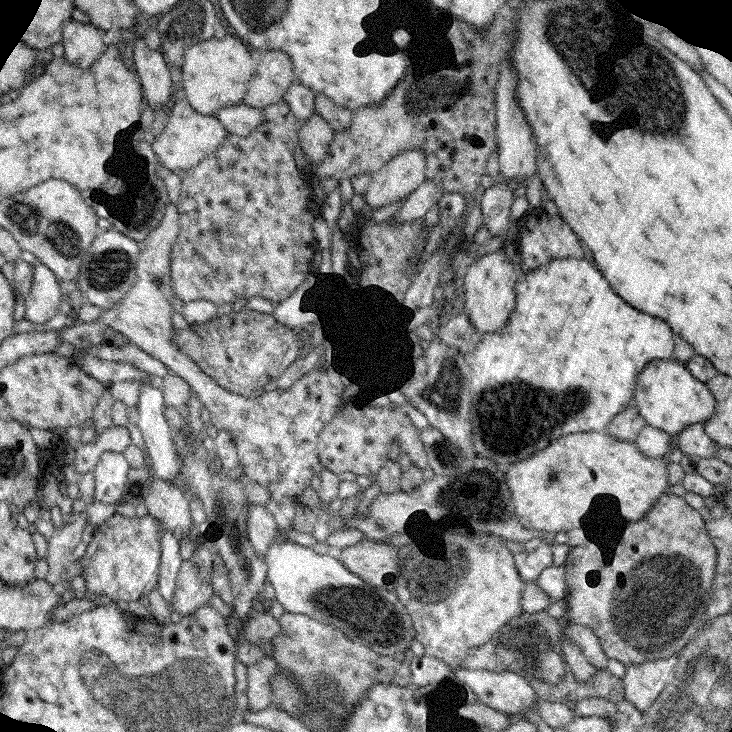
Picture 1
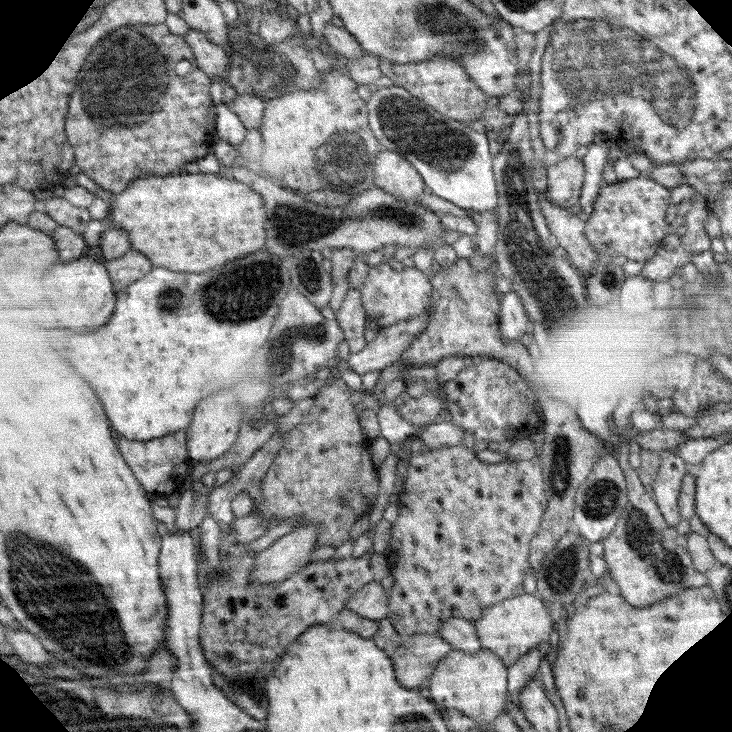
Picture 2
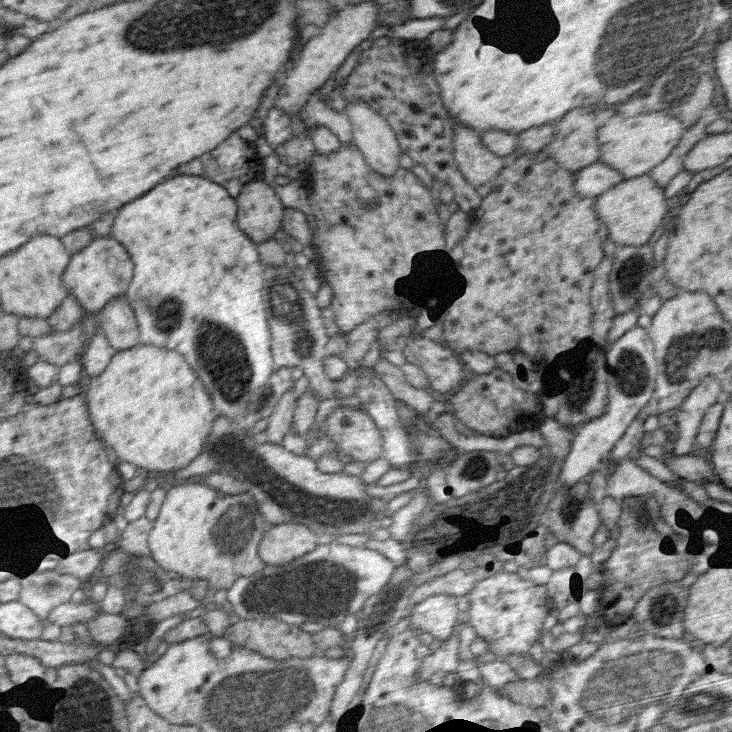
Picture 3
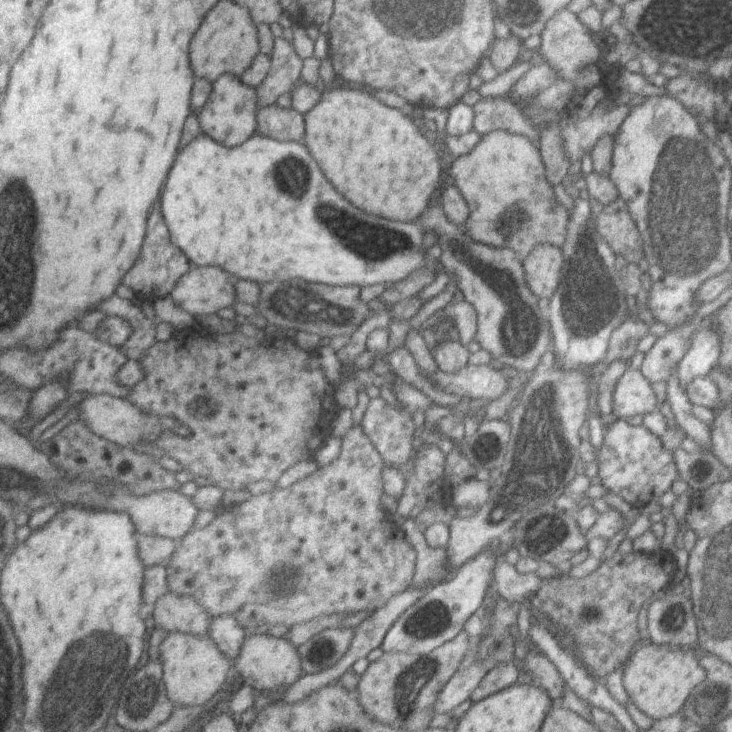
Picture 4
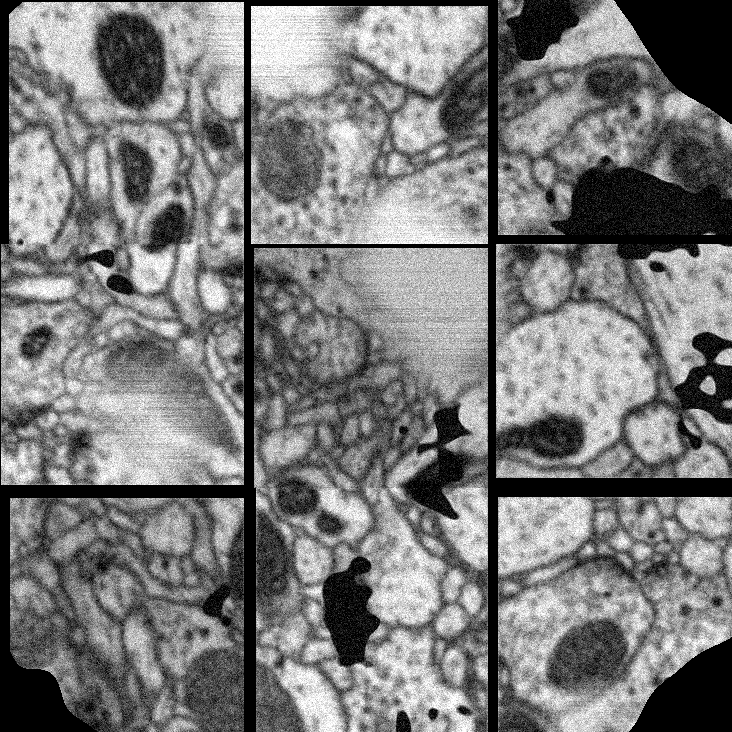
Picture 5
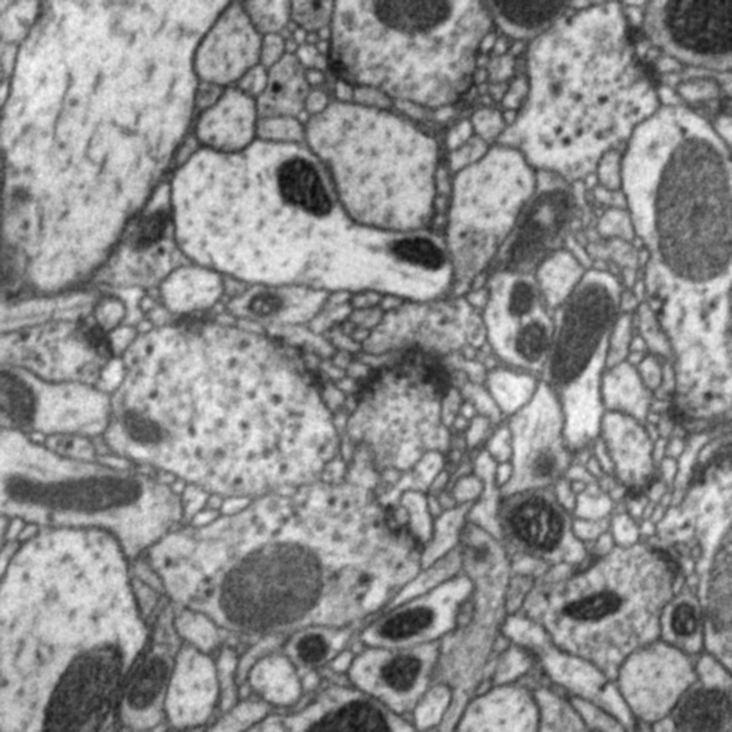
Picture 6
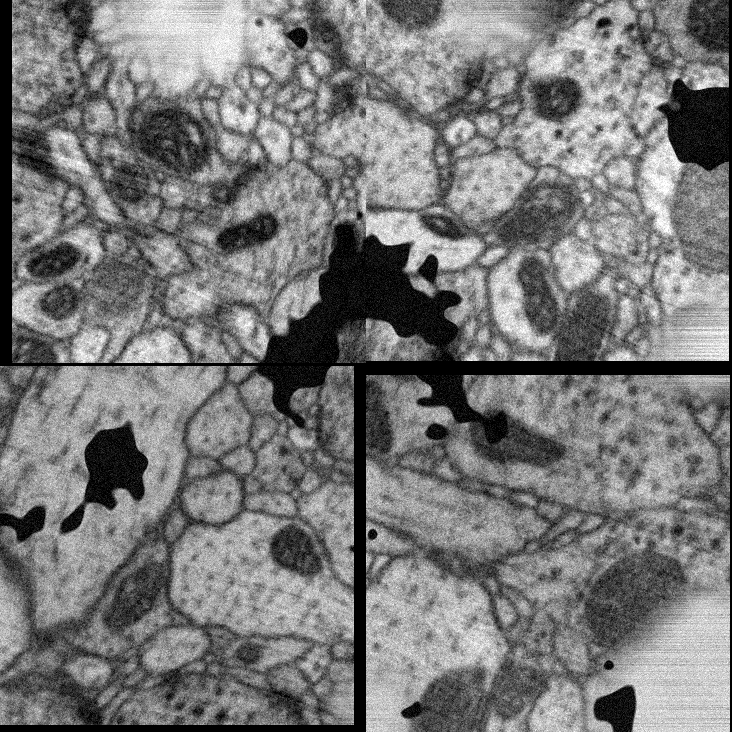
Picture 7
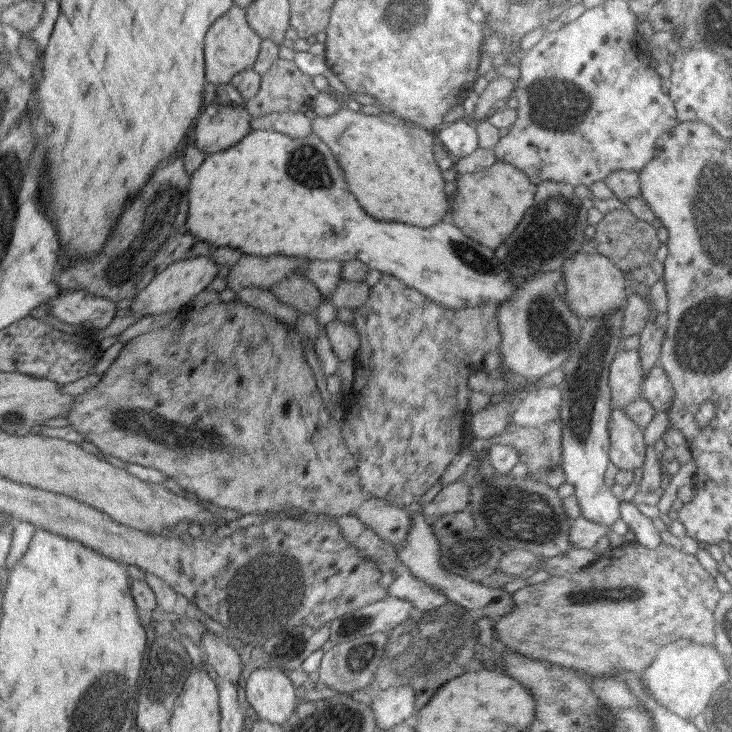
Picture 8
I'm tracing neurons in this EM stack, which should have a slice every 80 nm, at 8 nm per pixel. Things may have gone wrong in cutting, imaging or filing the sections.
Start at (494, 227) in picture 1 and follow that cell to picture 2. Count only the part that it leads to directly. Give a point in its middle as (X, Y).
(191, 513)

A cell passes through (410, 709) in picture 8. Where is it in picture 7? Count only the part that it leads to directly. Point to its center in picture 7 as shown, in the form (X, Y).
(89, 346)

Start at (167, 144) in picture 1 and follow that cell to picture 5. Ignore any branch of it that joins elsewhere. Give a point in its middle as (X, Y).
(232, 92)

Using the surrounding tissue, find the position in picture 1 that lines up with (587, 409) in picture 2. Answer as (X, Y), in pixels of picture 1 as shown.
(142, 359)

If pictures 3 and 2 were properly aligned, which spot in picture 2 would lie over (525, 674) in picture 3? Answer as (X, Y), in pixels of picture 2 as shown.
(672, 179)

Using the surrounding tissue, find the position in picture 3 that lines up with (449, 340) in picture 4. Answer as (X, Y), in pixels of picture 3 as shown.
(348, 441)

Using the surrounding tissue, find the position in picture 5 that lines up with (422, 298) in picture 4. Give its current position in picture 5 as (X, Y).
(386, 461)

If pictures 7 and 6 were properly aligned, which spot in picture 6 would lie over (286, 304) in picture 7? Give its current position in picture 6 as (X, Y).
(633, 666)

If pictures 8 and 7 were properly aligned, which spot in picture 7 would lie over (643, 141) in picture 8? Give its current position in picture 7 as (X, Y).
(644, 139)

